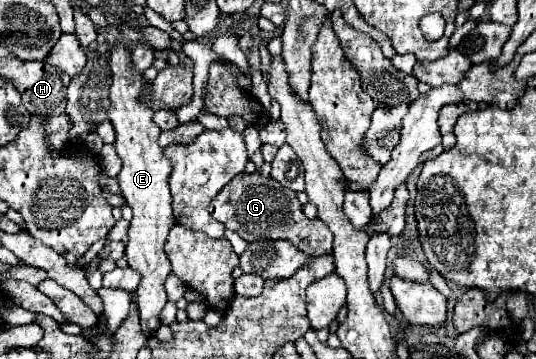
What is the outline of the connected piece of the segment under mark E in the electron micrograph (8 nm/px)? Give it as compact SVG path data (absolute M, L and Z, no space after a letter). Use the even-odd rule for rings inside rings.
M116 46L110 52L110 68L112 68L112 86L110 86L110 108L108 118L116 130L116 154L122 160L122 170L118 174L118 184L122 196L134 210L130 228L128 228L128 242L126 242L126 260L132 270L136 270L142 280L136 290L136 304L140 306L140 324L144 334L154 336L160 328L160 312L168 302L164 280L170 274L170 260L164 252L164 244L168 232L172 230L174 216L172 216L172 196L168 190L168 176L170 176L170 160L162 156L162 148L158 146L160 128L152 122L152 110L146 104L140 104L138 96L144 88L142 74L132 72L130 66L130 52L124 46Z

